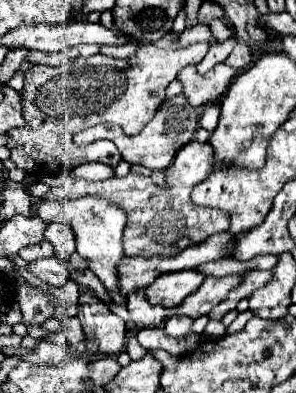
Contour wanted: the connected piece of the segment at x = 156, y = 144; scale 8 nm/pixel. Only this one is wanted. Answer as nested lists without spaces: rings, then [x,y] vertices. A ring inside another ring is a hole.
[[[177,95],[169,103],[161,105],[161,109],[143,127],[143,131],[139,135],[125,135],[121,131],[121,127],[101,123],[101,125],[95,125],[95,127],[89,127],[89,129],[77,133],[75,143],[77,145],[89,145],[89,143],[99,141],[99,139],[109,139],[117,145],[119,153],[123,155],[123,159],[127,163],[131,163],[131,165],[137,163],[137,165],[143,165],[147,169],[167,169],[173,163],[179,149],[193,139],[193,133],[197,131],[197,125],[199,125],[199,117],[201,117],[201,109],[191,107],[183,95]]]

